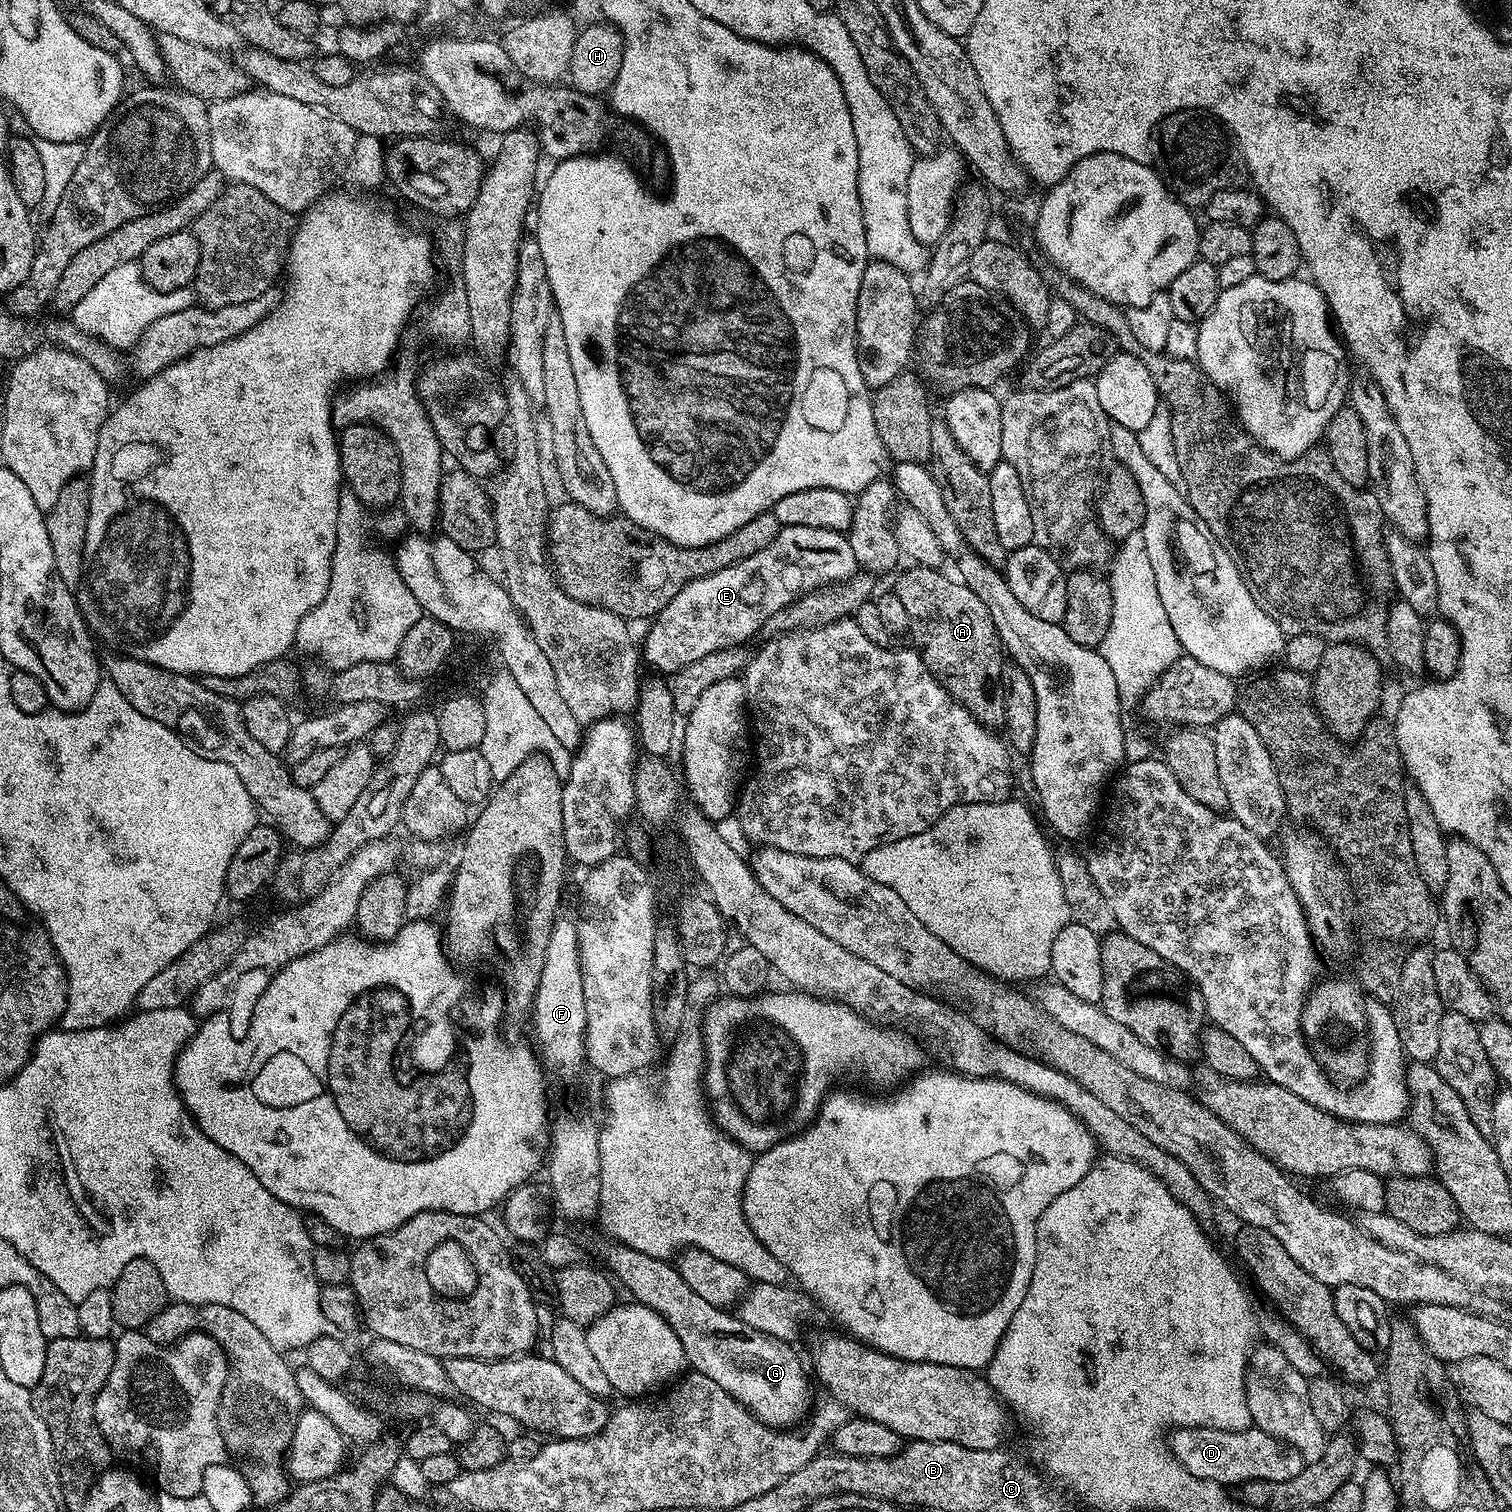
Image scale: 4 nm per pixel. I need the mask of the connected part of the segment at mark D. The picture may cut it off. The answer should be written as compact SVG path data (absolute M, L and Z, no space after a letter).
M1249 1426L1239 1430L1226 1428L1176 1428L1173 1431L1172 1444L1170 1440L1170 1452L1174 1459L1190 1474L1194 1474L1203 1480L1212 1480L1221 1486L1237 1484L1243 1486L1249 1480L1289 1480L1306 1467L1305 1457L1299 1456L1297 1452L1283 1445L1266 1434L1261 1428Z

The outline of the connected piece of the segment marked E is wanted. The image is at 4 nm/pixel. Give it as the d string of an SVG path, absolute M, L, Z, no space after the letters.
M814 526L781 527L780 533L774 538L774 542L770 542L770 546L766 546L766 550L758 550L758 554L750 554L750 558L726 570L718 570L718 574L698 578L678 590L672 601L657 612L651 621L652 629L649 630L644 644L642 640L643 663L660 672L673 674L706 654L744 646L756 631L759 633L763 629L768 618L794 604L802 593L815 592L833 582L848 582L857 572L854 550L850 550L850 542L845 533Z

